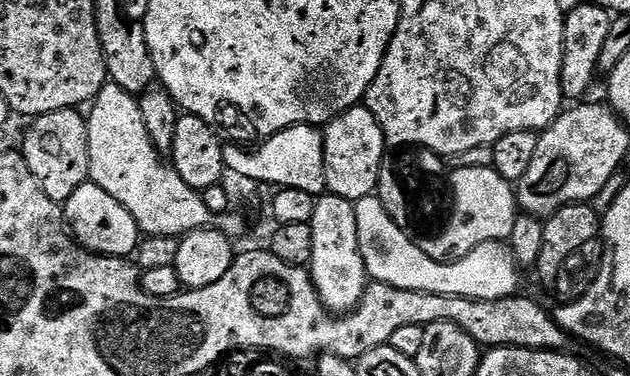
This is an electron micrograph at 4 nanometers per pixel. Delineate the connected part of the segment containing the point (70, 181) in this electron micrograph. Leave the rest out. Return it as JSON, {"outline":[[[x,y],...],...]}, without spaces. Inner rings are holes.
{"outline":[[[64,108],[38,116],[30,124],[33,125],[25,132],[25,145],[20,145],[19,151],[27,166],[31,166],[31,174],[39,178],[39,186],[43,186],[47,198],[64,205],[65,200],[89,180],[89,126],[86,117],[76,108]]]}

